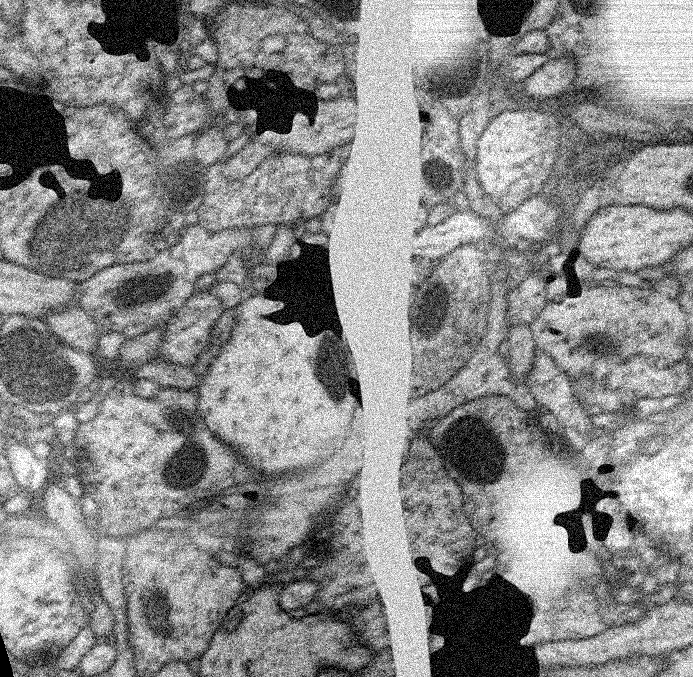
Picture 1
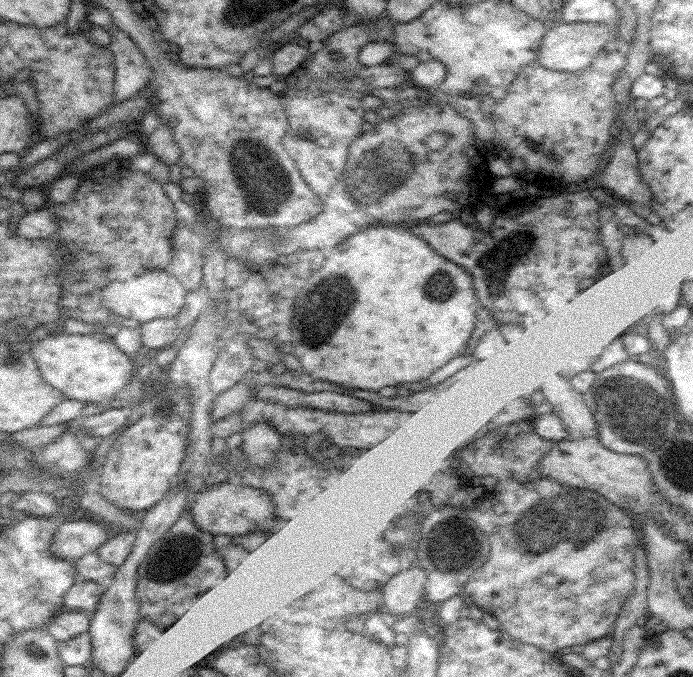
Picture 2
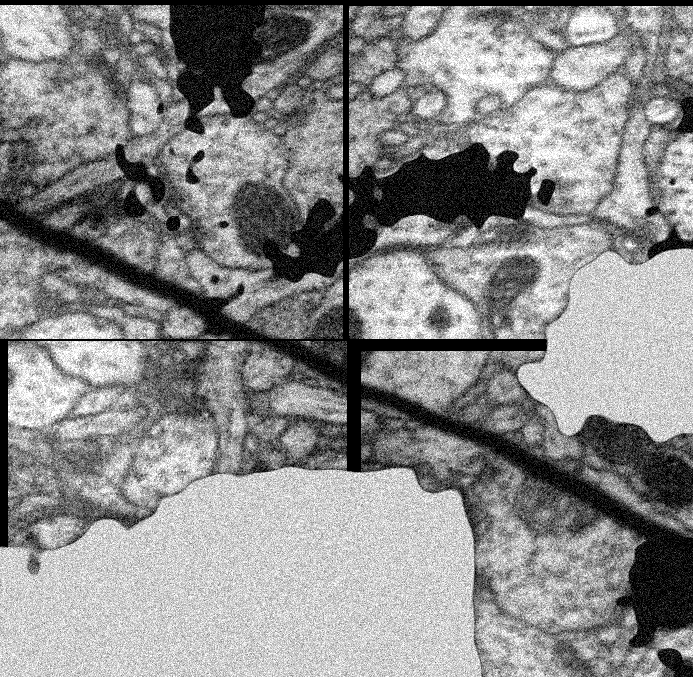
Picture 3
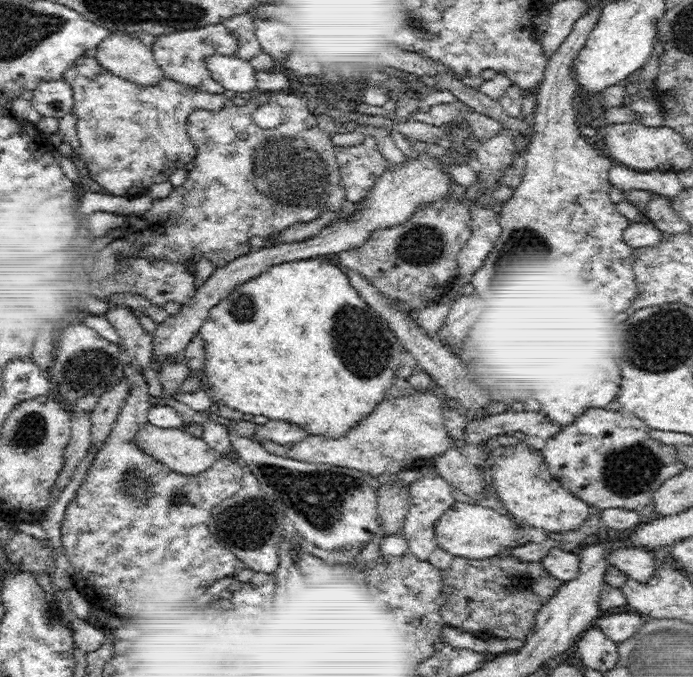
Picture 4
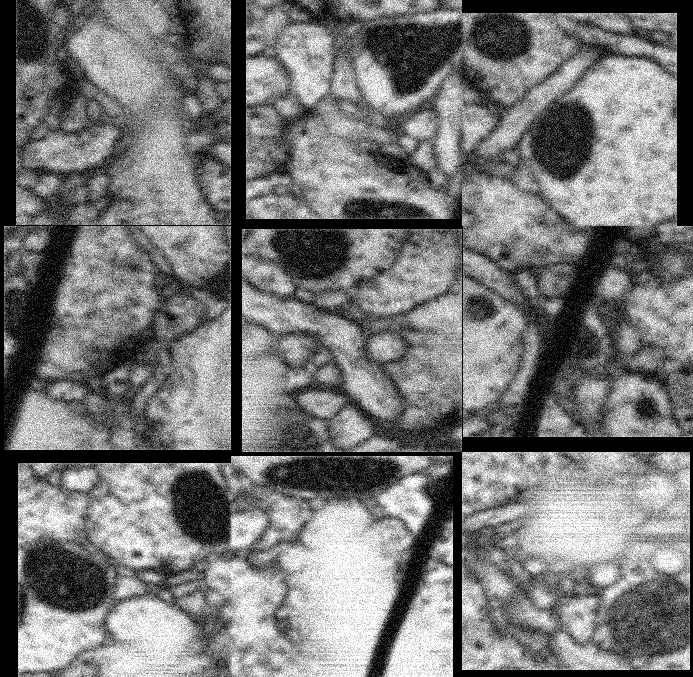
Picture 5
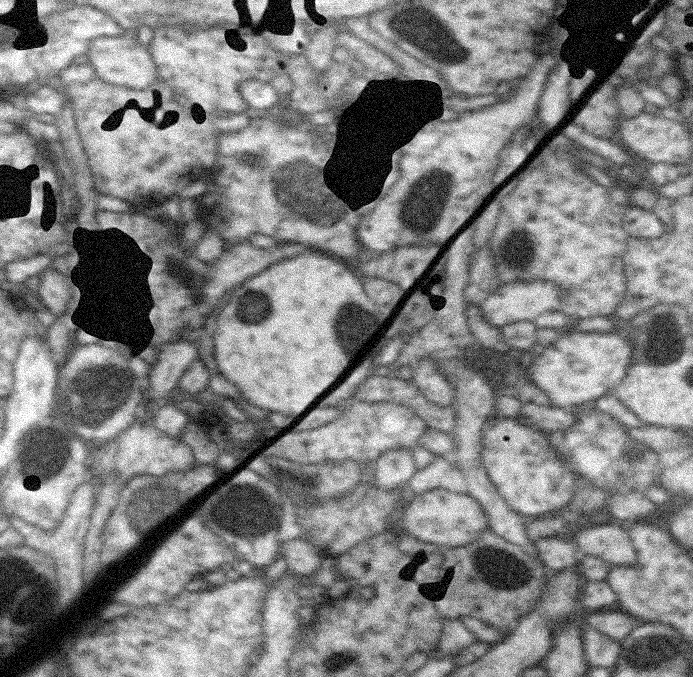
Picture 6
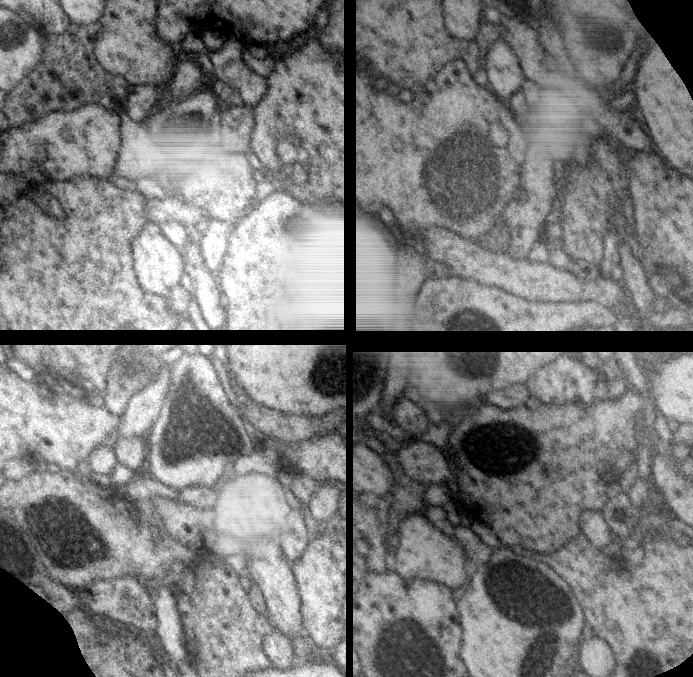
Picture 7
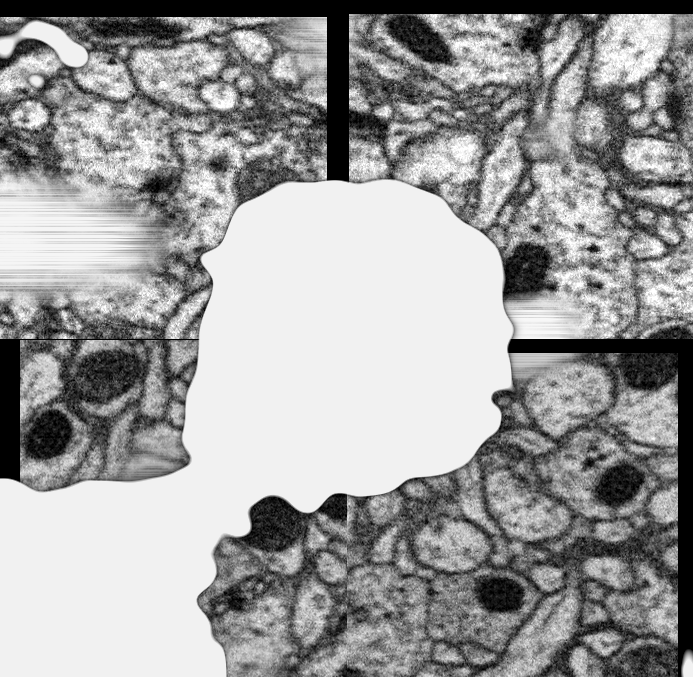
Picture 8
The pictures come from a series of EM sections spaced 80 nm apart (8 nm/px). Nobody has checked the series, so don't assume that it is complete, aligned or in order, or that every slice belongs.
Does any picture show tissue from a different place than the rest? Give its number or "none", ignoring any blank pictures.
none

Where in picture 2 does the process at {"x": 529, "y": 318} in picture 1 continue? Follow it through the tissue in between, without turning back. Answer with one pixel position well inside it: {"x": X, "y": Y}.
{"x": 156, "y": 334}

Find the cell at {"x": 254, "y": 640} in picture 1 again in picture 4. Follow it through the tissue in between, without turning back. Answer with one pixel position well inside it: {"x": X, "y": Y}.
{"x": 182, "y": 56}

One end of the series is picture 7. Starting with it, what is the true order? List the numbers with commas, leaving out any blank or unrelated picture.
7, 5, 4, 8, 6, 2, 3, 1

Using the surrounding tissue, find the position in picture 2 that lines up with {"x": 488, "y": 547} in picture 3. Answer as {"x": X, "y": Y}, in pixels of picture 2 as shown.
{"x": 484, "y": 574}

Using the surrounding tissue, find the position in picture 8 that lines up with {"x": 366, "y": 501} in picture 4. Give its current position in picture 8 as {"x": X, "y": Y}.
{"x": 350, "y": 515}

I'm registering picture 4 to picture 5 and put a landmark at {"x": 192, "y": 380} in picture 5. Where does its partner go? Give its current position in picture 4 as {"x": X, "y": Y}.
{"x": 27, "y": 613}

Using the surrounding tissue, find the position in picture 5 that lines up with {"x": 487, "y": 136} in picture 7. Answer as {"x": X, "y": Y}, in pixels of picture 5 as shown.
{"x": 675, "y": 568}

